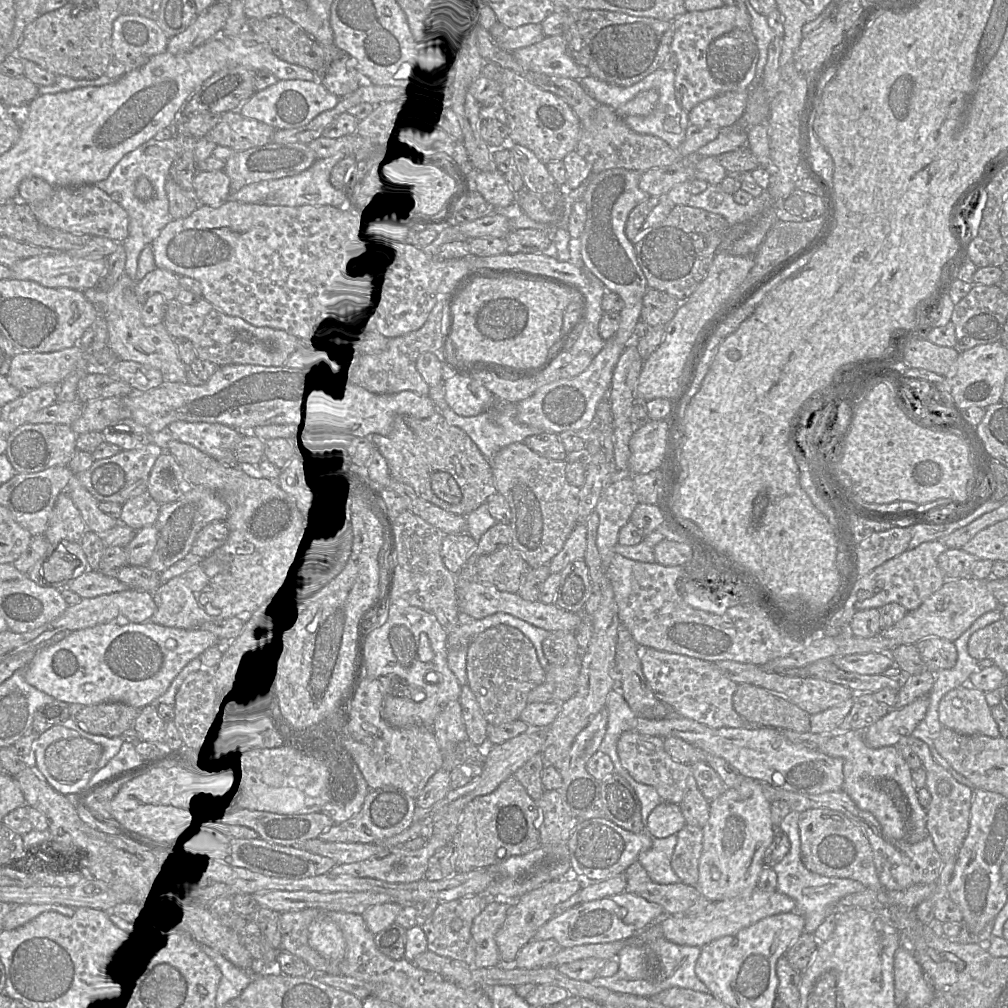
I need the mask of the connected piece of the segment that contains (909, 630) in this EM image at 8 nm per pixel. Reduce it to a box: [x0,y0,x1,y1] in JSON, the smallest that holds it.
[882,577,1001,645]

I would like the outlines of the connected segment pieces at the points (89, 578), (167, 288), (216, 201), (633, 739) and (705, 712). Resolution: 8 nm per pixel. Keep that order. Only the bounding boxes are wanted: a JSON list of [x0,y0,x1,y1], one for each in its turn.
[[66,570,130,598],[135,268,181,303],[193,170,230,207],[617,730,697,805],[642,648,748,728]]

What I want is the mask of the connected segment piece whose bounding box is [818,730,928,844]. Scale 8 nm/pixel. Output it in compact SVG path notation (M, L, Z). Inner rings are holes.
M855 730L832 735L818 750L830 757L843 759L842 791L850 796L858 808L874 815L887 839L913 844L926 838L927 813L918 800L912 770L896 746L870 748L864 741L863 732Z

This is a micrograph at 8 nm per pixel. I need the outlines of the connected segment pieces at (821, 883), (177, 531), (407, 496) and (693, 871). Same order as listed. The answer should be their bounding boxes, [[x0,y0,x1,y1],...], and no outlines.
[[771,810,866,933],[145,486,228,573],[385,475,466,534],[671,824,703,886]]

